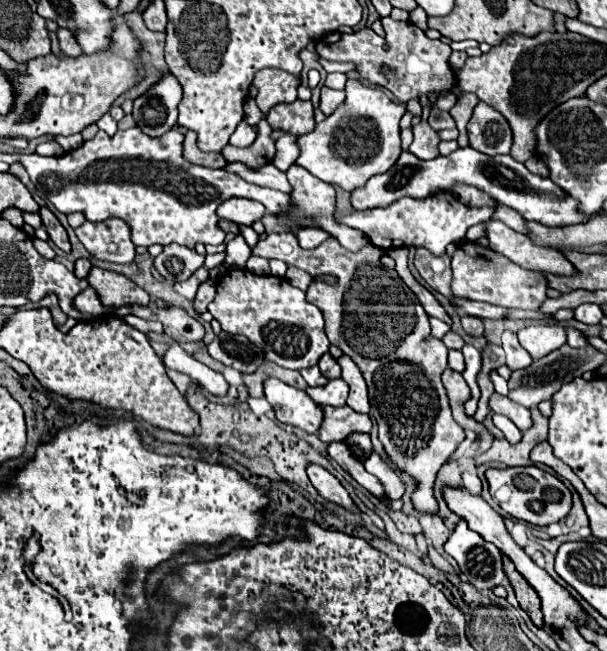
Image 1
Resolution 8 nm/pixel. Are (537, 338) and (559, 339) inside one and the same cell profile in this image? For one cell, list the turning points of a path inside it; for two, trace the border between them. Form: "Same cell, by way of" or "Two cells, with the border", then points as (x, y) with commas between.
Same cell, by way of (548, 339)

